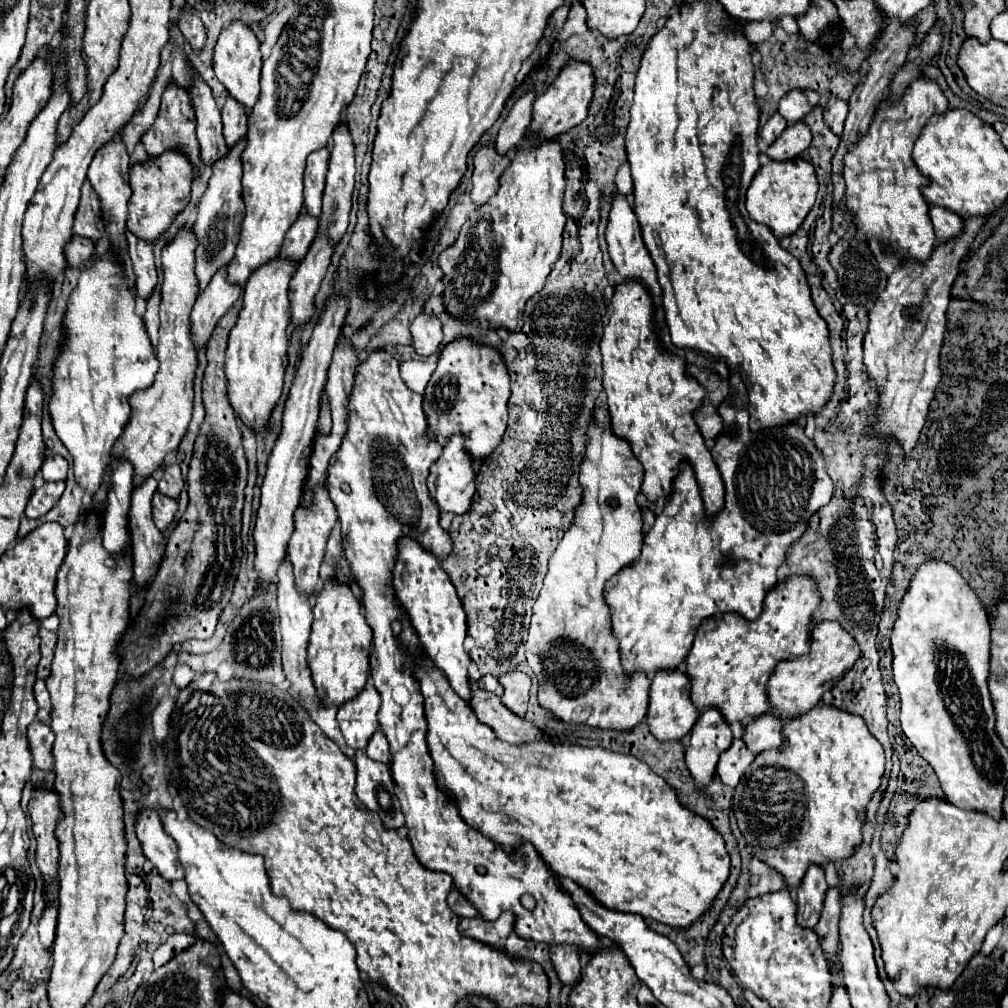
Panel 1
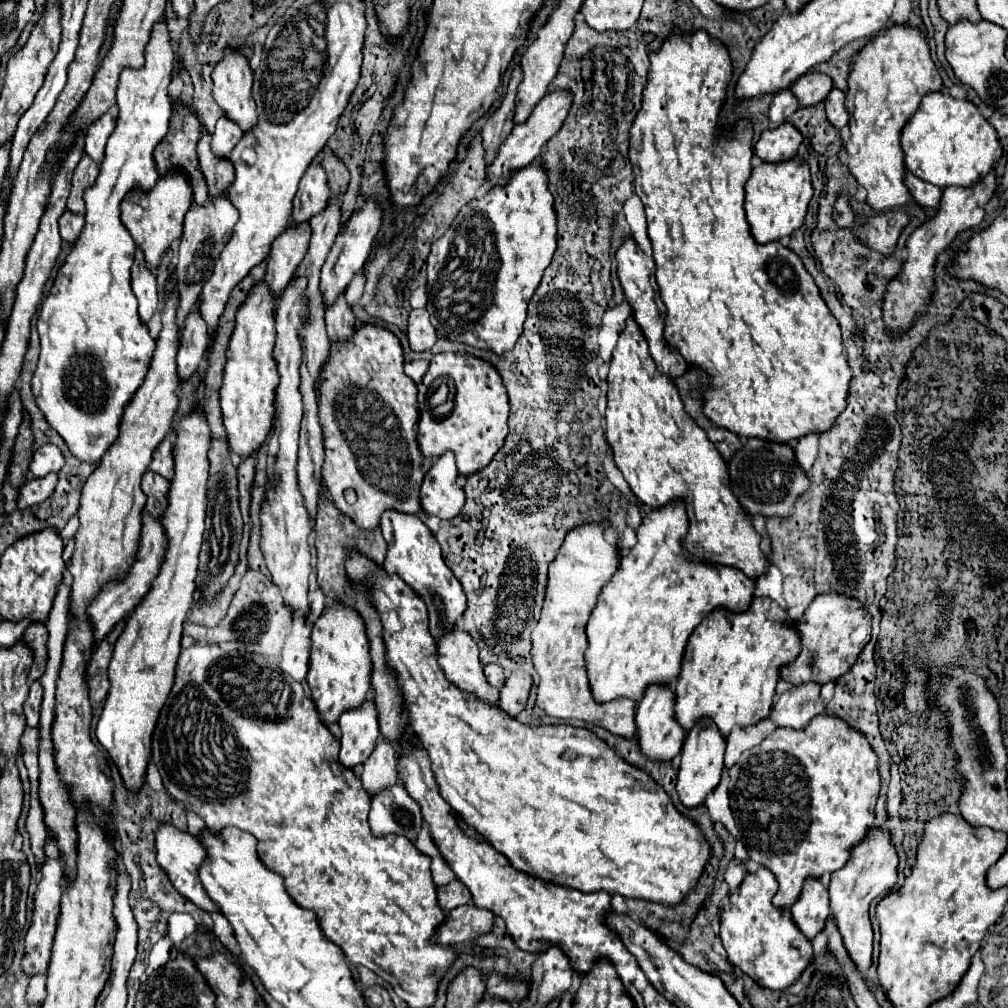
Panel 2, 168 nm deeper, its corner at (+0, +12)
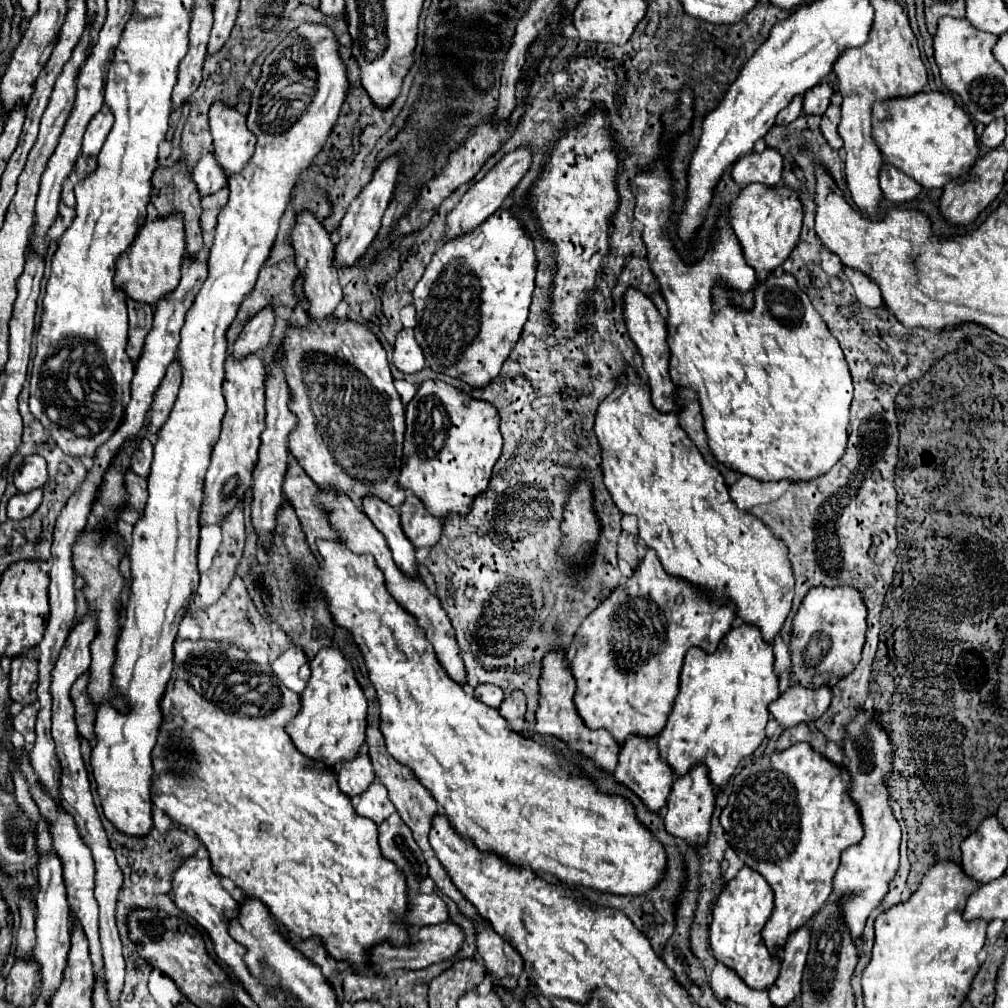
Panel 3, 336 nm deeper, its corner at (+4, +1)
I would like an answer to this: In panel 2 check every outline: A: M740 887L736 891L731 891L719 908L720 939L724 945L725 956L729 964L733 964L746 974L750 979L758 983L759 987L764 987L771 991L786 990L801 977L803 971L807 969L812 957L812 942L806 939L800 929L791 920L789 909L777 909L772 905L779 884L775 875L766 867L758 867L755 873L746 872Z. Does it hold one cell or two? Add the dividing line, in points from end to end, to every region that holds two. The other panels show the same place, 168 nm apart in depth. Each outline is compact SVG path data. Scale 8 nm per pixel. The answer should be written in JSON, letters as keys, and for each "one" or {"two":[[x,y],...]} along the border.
{"A":"one"}

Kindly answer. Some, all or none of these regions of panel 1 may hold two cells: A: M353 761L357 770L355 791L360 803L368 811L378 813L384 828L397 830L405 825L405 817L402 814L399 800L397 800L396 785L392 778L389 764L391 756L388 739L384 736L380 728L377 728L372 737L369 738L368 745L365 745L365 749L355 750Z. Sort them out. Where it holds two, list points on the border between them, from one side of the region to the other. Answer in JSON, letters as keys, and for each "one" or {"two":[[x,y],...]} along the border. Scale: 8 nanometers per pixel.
{"A":{"two":[[365,749],[365,752],[370,757],[388,763]]}}

